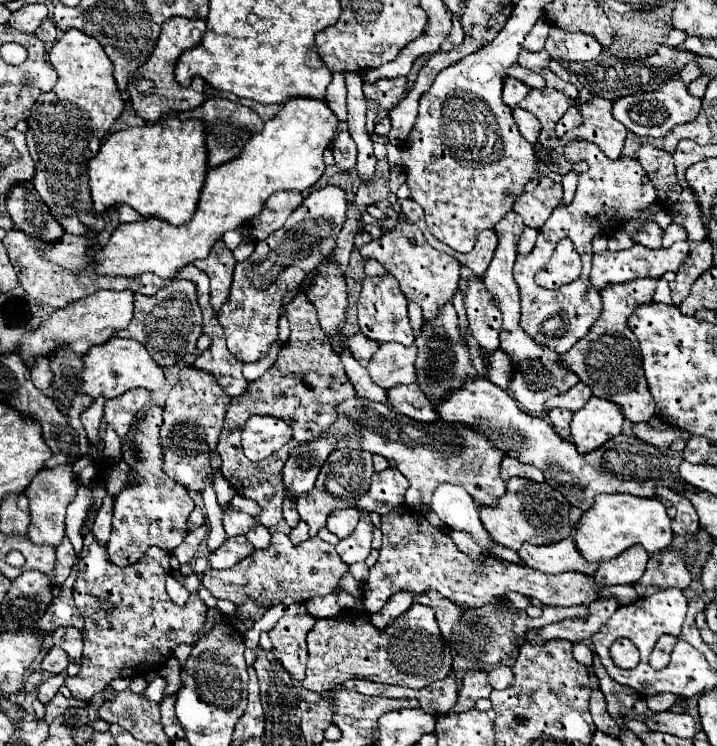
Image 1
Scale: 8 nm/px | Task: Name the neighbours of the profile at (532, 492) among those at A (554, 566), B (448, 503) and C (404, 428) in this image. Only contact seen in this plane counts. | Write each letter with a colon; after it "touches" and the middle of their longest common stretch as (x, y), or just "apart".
A: touches (543, 545)
B: touches (483, 525)
C: touches (498, 499)

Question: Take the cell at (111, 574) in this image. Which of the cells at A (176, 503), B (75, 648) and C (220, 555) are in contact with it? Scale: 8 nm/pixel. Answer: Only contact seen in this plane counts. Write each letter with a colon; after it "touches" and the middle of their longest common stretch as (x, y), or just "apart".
A: touches (138, 559)
B: touches (81, 658)
C: apart

